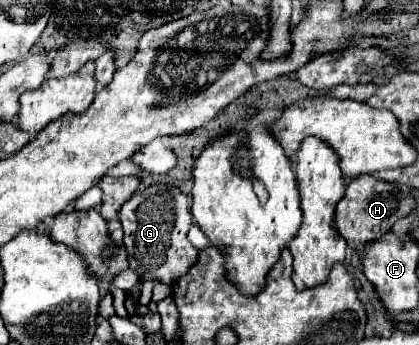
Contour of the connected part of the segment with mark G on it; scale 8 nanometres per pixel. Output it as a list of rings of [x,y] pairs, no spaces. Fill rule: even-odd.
[[[146,188],[134,194],[120,210],[124,228],[124,248],[128,252],[130,270],[144,280],[160,280],[164,284],[176,282],[184,276],[198,258],[198,250],[188,242],[186,234],[192,226],[190,200],[178,188]]]

